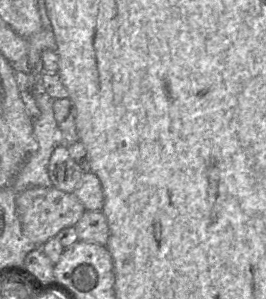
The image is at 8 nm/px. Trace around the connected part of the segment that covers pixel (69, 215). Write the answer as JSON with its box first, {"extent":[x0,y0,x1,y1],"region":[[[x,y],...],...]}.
{"extent":[16,186,86,247],"region":[[[54,186],[33,187],[23,191],[16,197],[16,207],[23,233],[36,247],[42,247],[64,228],[75,227],[86,211],[74,193],[65,193]]]}

